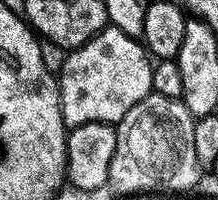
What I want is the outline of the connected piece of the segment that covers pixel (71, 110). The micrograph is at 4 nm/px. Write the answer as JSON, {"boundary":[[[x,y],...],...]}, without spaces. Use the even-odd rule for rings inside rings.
{"boundary":[[[107,26],[84,46],[67,55],[57,77],[62,121],[70,128],[88,122],[117,125],[119,120],[152,91],[152,57],[135,37]]]}

